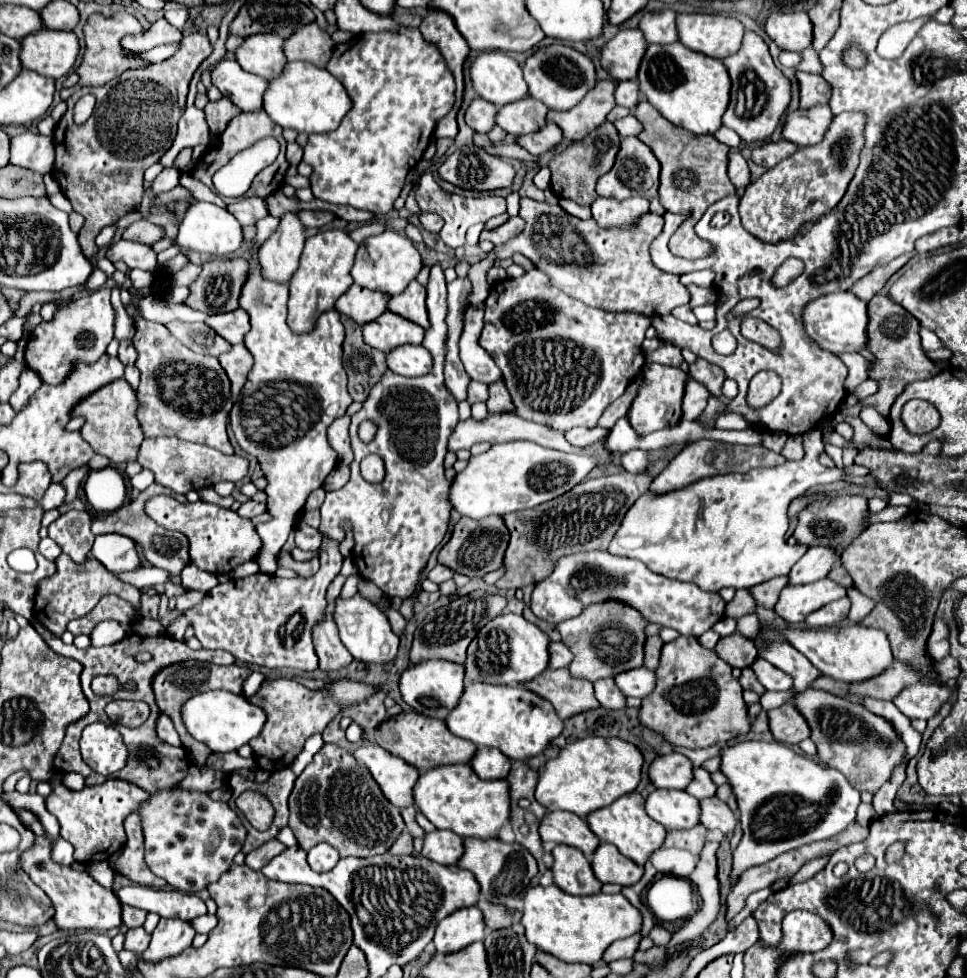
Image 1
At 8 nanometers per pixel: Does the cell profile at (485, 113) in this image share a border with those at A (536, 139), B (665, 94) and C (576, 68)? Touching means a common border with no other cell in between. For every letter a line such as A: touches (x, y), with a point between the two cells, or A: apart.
A: apart
B: apart
C: apart

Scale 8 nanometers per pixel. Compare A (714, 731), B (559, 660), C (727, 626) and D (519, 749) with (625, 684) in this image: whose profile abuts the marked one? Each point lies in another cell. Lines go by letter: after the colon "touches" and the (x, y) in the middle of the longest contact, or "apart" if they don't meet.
A: touches (654, 686)
B: apart
C: apart
D: apart

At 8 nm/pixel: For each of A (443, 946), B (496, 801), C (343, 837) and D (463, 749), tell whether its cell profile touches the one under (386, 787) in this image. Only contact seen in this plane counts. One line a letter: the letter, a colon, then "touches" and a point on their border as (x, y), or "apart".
A: apart
B: touches (412, 790)
C: touches (375, 781)
D: touches (398, 756)

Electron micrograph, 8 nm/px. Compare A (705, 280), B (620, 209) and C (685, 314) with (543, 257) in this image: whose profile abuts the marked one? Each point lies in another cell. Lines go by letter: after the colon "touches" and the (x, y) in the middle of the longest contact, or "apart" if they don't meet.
A: touches (682, 282)
B: touches (617, 226)
C: touches (677, 307)

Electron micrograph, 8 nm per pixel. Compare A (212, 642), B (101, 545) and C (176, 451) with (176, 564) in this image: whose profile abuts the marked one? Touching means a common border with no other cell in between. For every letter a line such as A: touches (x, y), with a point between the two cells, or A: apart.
A: apart
B: touches (120, 534)
C: touches (169, 488)

